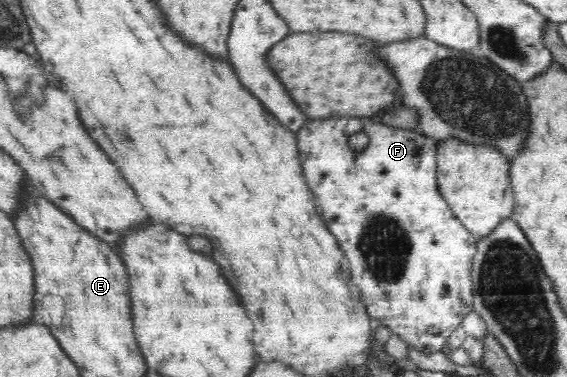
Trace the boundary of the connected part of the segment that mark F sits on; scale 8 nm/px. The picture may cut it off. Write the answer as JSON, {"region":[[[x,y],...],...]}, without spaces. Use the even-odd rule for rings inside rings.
{"region":[[[330,117],[330,119],[308,119],[306,125],[298,131],[297,149],[302,163],[303,177],[306,184],[312,191],[316,200],[318,215],[324,220],[327,228],[336,236],[339,248],[349,260],[349,270],[353,283],[360,288],[361,300],[367,307],[368,315],[374,323],[387,326],[391,331],[395,331],[406,343],[412,344],[422,353],[436,353],[441,351],[452,335],[452,332],[462,323],[467,313],[473,309],[473,283],[471,280],[471,270],[473,259],[477,253],[477,240],[480,236],[475,236],[468,231],[467,227],[454,215],[448,202],[444,200],[437,185],[437,143],[432,139],[418,132],[392,128],[387,125],[378,125],[371,119],[360,119],[360,117]],[[355,133],[365,133],[370,139],[370,143],[363,151],[352,151],[348,145],[351,135]]]}

